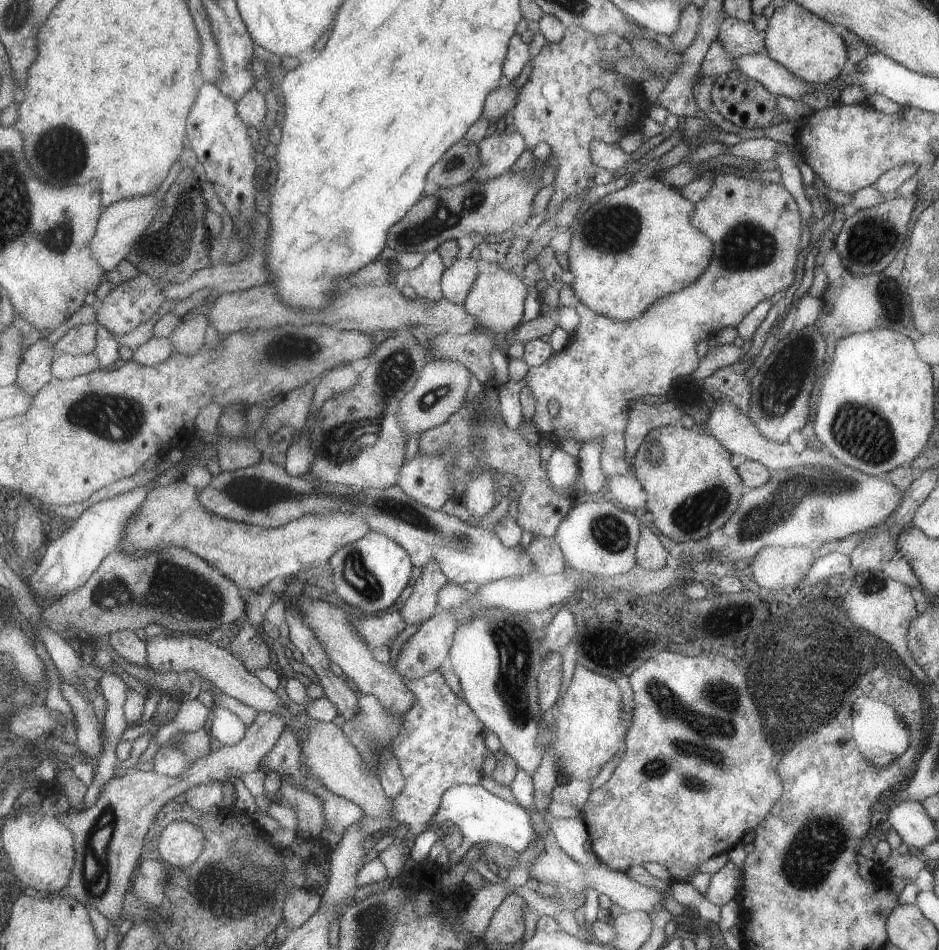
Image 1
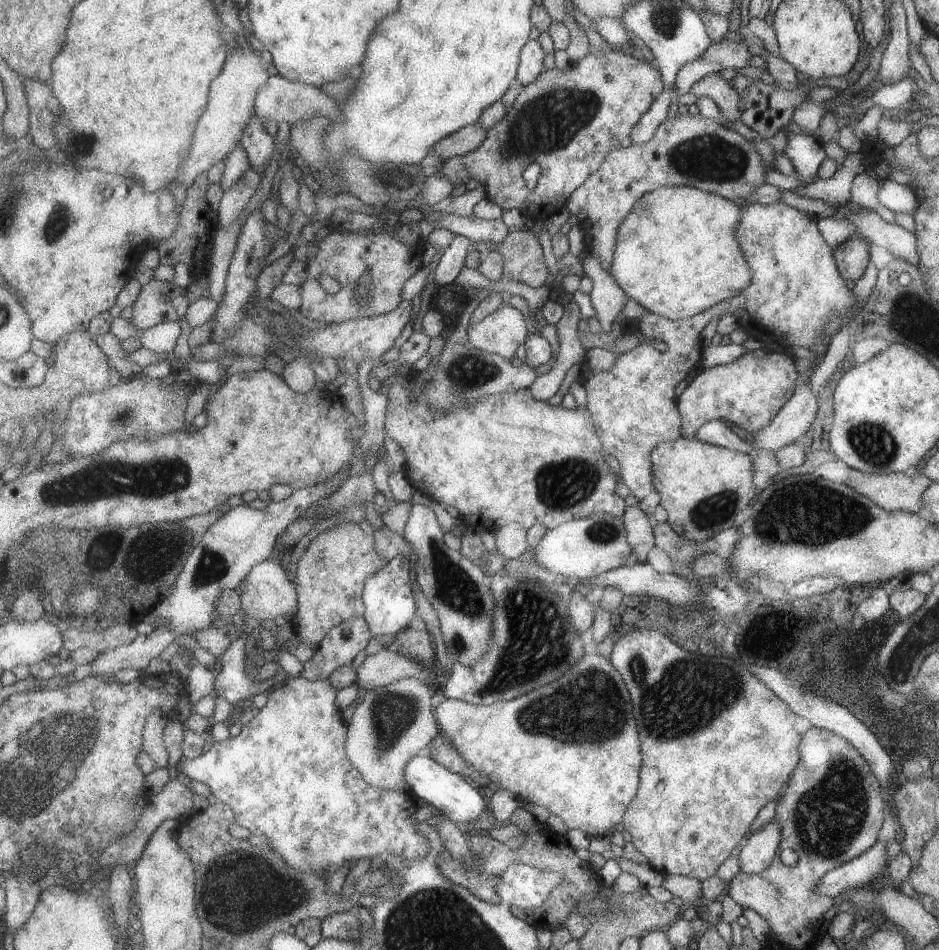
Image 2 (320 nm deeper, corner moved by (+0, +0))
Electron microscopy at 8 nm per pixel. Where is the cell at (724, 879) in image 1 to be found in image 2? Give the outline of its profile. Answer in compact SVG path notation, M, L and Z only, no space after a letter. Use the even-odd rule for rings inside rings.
M771 819L744 840L738 854L741 873L755 874L771 864L780 841L779 830L776 820Z

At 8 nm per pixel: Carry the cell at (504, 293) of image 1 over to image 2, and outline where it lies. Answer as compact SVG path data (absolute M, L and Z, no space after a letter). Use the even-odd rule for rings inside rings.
M509 304L501 305L493 314L467 330L469 342L486 353L511 360L517 348L528 341L525 316Z

